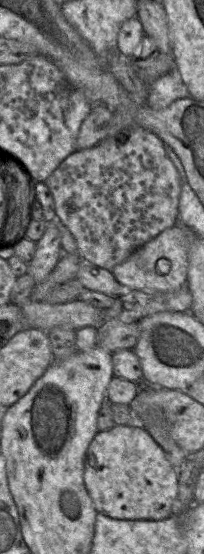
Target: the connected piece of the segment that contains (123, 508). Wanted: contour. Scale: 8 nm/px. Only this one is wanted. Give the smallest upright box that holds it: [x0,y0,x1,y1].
[84,419,178,520]

